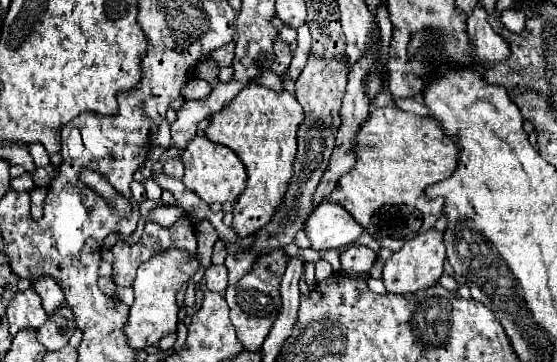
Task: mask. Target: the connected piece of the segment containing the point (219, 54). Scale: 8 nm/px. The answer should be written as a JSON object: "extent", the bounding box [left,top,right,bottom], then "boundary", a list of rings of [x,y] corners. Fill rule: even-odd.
{"extent":[210,42,234,66],"boundary":[[[228,42],[226,46],[212,50],[210,56],[212,56],[212,60],[214,60],[218,66],[230,66],[230,64],[232,64],[232,58],[234,58],[234,42]]]}

